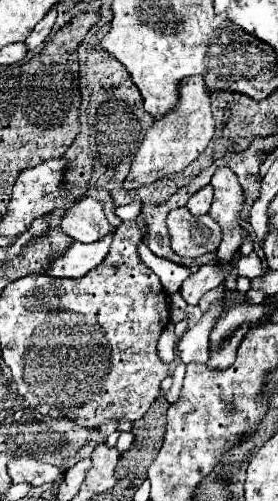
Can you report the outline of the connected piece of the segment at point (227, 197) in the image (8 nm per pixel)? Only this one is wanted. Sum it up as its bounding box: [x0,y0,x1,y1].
[210,167,242,269]

